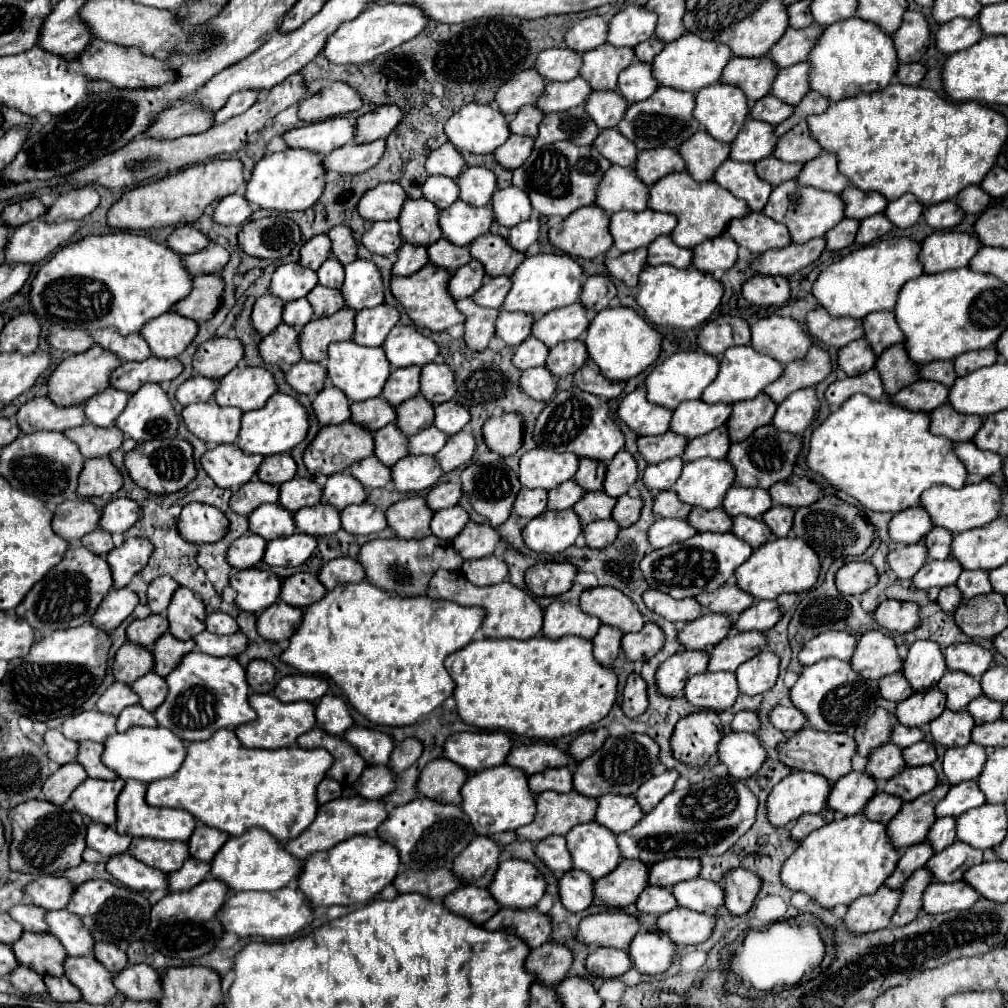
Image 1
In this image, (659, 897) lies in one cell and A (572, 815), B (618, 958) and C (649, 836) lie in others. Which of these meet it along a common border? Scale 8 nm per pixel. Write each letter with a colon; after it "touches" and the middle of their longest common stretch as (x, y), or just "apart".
A: apart
B: apart
C: apart

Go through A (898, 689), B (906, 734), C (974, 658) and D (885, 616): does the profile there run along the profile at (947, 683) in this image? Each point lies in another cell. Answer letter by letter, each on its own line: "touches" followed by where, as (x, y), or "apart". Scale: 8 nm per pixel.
A: apart
B: apart
C: touches (964, 672)
D: apart

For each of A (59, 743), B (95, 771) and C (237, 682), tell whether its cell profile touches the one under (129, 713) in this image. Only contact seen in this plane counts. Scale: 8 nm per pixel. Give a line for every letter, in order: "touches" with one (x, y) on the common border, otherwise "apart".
A: apart
B: apart
C: touches (155, 718)

